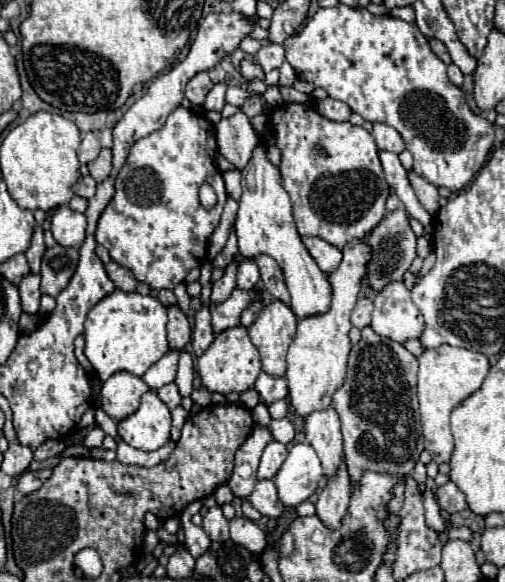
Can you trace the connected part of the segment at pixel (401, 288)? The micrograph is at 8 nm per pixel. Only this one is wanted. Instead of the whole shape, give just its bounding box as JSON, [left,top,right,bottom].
[372,282,424,344]

